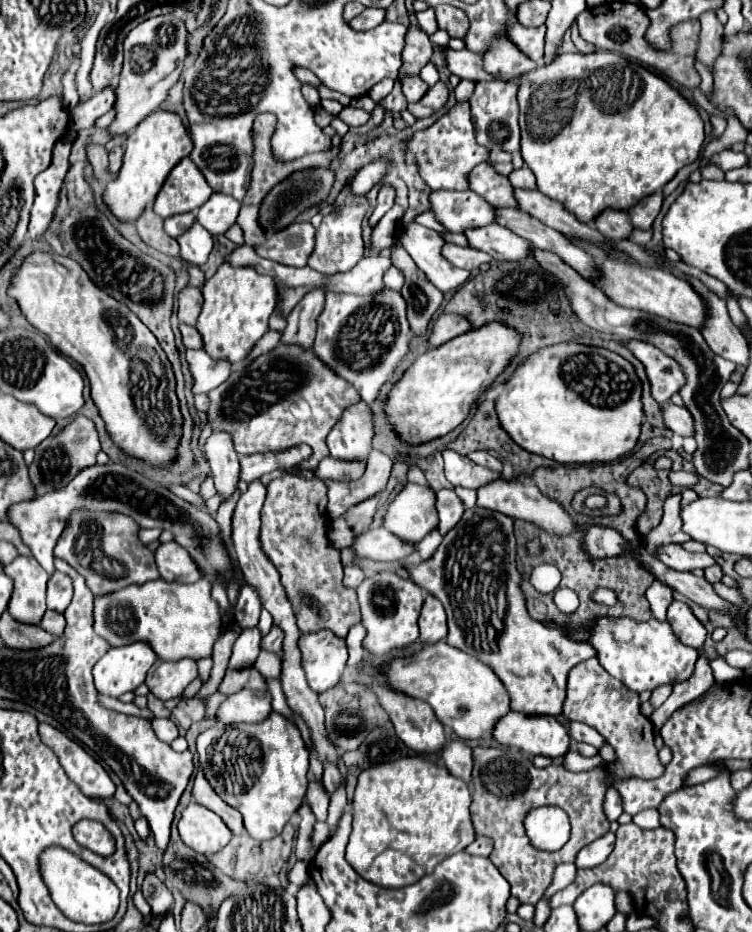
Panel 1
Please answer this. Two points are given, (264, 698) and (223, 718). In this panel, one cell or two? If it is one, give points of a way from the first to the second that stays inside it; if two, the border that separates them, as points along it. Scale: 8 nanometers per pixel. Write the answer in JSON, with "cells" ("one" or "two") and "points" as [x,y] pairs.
{"cells":"one","points":[[245,711]]}

